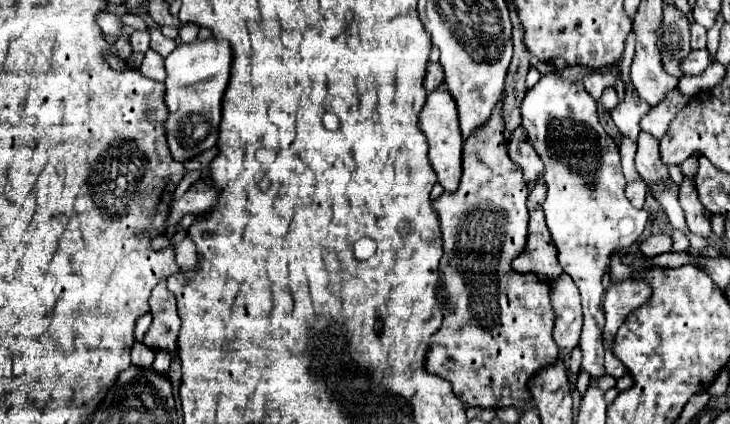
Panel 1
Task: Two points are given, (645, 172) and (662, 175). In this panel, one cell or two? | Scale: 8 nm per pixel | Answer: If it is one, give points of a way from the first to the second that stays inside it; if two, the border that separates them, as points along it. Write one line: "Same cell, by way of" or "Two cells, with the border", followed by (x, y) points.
Same cell, by way of (653, 175)

